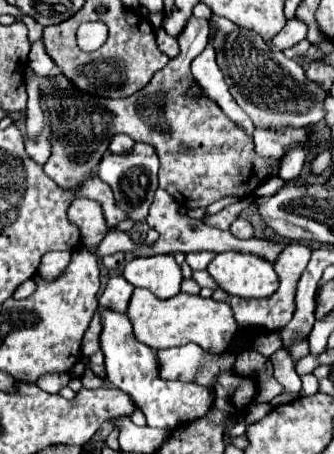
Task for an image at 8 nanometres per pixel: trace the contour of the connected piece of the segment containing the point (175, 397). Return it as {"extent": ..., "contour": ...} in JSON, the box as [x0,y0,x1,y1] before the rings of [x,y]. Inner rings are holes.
{"extent":[101,309,211,429],"contour":[[[101,309],[103,315],[103,331],[101,331],[101,351],[105,353],[105,373],[107,381],[121,391],[127,391],[133,405],[145,415],[149,427],[159,429],[175,429],[181,423],[191,419],[199,419],[207,413],[211,405],[211,391],[197,383],[183,381],[167,381],[159,377],[159,359],[157,351],[139,343],[131,331],[131,321],[127,315]]]}

